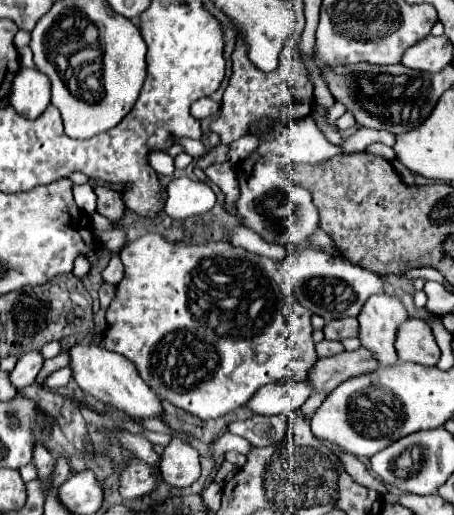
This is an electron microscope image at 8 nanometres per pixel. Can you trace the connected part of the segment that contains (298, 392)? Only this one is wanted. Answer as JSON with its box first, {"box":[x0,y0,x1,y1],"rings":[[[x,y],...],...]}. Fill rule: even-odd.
{"box":[247,378,313,416],"rings":[[[285,378],[259,388],[257,396],[253,396],[253,400],[249,400],[247,406],[255,414],[263,414],[263,416],[273,416],[273,414],[291,416],[305,404],[305,400],[311,394],[313,394],[313,388],[307,380],[295,382],[291,378]]]}

